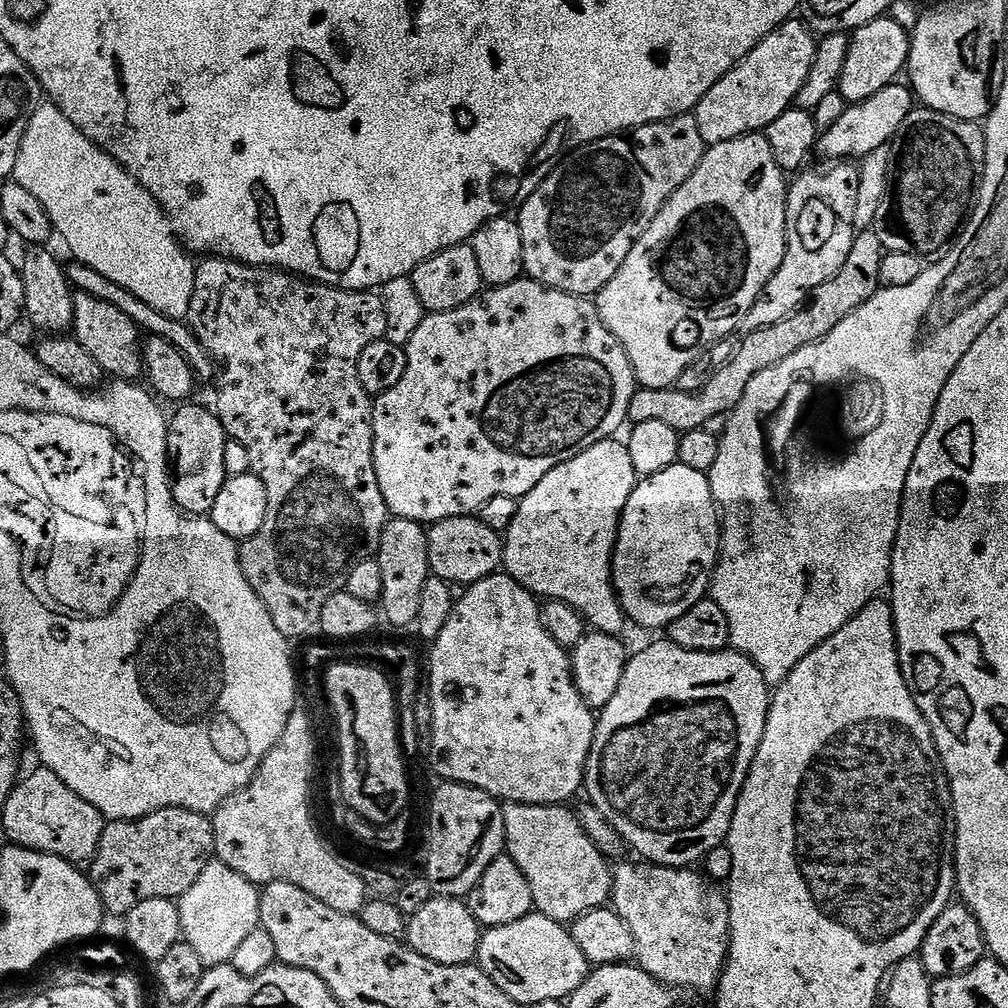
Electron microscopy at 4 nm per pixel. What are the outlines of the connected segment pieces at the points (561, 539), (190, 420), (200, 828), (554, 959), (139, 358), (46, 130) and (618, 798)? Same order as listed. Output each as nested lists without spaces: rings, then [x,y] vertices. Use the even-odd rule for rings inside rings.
[[[620,438],[598,442],[590,450],[580,452],[574,459],[550,470],[550,474],[538,482],[536,489],[519,501],[517,518],[507,531],[504,545],[502,564],[507,575],[537,598],[570,605],[591,627],[592,624],[596,627],[593,629],[597,633],[619,637],[626,625],[626,617],[612,579],[612,569],[618,555],[624,511],[637,483],[630,450]]]
[[[190,406],[181,407],[181,412],[176,417],[173,415],[168,425],[168,450],[174,454],[171,489],[181,512],[193,518],[204,518],[211,513],[214,502],[218,502],[218,494],[222,494],[225,482],[230,479],[226,460],[230,437],[215,411],[186,407]]]
[[[163,808],[154,816],[142,820],[127,822],[112,822],[105,827],[104,840],[100,844],[99,853],[94,861],[96,876],[94,883],[96,891],[104,899],[105,909],[120,918],[127,917],[128,913],[147,900],[176,900],[184,896],[194,882],[213,863],[218,852],[216,843],[217,829],[207,815],[202,812],[191,812],[185,808]]]
[[[539,914],[527,916],[513,924],[504,924],[500,928],[487,929],[480,940],[478,966],[518,1006],[539,1006],[542,1002],[555,1000],[567,1001],[569,996],[583,987],[590,975],[586,954],[582,954],[578,942],[574,942],[571,931],[557,920]]]
[[[83,294],[76,296],[76,319],[74,321],[74,334],[80,341],[80,345],[88,351],[102,366],[109,377],[120,382],[139,381],[145,371],[145,353],[142,351],[142,340],[140,344],[141,329],[122,310],[110,306],[93,296]]]
[[[51,102],[41,103],[39,110],[32,116],[30,126],[24,135],[24,143],[20,145],[20,157],[16,163],[14,176],[23,188],[30,190],[30,194],[34,194],[34,198],[38,198],[38,202],[42,202],[46,214],[50,214],[52,225],[58,236],[61,236],[68,243],[69,250],[77,256],[77,261],[80,264],[85,264],[94,270],[98,270],[98,274],[102,274],[102,278],[110,278],[110,282],[130,290],[130,294],[142,298],[142,302],[146,302],[146,306],[154,306],[154,310],[166,314],[171,320],[187,321],[188,311],[192,309],[192,299],[196,293],[197,265],[194,263],[193,257],[186,251],[184,245],[180,243],[179,236],[176,235],[176,231],[172,228],[172,221],[160,209],[159,202],[148,193],[147,188],[143,188],[113,156],[106,154],[94,142],[90,142],[90,138],[86,138],[86,134],[82,134],[82,130],[78,130],[78,126],[74,126],[74,122],[70,122],[70,118],[66,118],[66,114],[62,114],[55,104]]]
[[[666,642],[666,644],[656,644],[653,648],[638,653],[637,656],[635,653],[629,659],[618,694],[614,694],[614,698],[610,698],[608,705],[602,709],[603,723],[605,720],[609,730],[617,732],[609,738],[608,745],[604,748],[604,761],[600,764],[600,776],[604,779],[604,796],[608,799],[609,810],[612,811],[610,821],[613,827],[621,835],[627,847],[632,852],[636,851],[638,855],[645,856],[643,859],[649,865],[691,869],[699,860],[701,863],[709,852],[721,847],[722,842],[727,841],[728,831],[732,828],[732,815],[737,810],[744,783],[752,772],[752,763],[756,760],[764,731],[768,725],[770,711],[770,692],[768,696],[768,691],[770,691],[770,685],[762,674],[762,670],[758,670],[758,666],[749,656],[744,656],[735,650],[691,652],[689,649],[676,647],[672,642]]]

